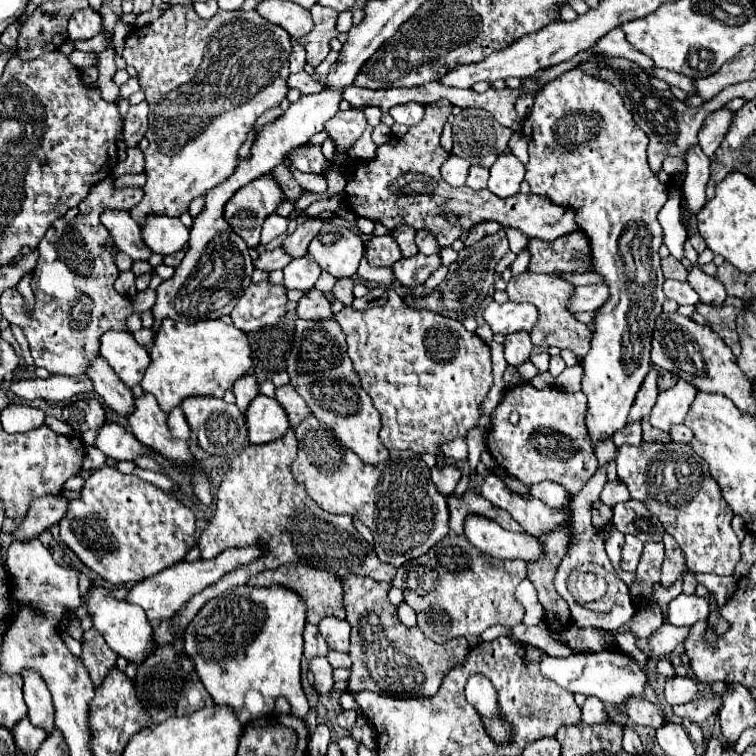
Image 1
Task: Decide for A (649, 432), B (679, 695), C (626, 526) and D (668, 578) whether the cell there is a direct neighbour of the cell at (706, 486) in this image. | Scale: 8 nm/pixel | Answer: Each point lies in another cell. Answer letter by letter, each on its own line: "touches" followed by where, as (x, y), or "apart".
A: touches (656, 441)
B: apart
C: touches (649, 512)
D: touches (679, 547)

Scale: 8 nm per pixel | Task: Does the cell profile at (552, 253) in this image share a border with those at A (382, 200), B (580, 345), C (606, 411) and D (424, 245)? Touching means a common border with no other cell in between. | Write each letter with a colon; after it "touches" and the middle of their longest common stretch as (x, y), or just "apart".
A: touches (556, 238)
B: touches (544, 273)
C: touches (590, 247)
D: apart

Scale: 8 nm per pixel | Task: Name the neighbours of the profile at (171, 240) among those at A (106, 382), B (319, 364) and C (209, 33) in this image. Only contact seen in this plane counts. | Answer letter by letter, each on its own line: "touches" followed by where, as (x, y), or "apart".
A: apart
B: apart
C: touches (160, 215)

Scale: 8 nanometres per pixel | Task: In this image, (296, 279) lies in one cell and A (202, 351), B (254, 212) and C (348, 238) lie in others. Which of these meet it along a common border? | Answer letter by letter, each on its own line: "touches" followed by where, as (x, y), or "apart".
A: apart
B: apart
C: touches (315, 261)

